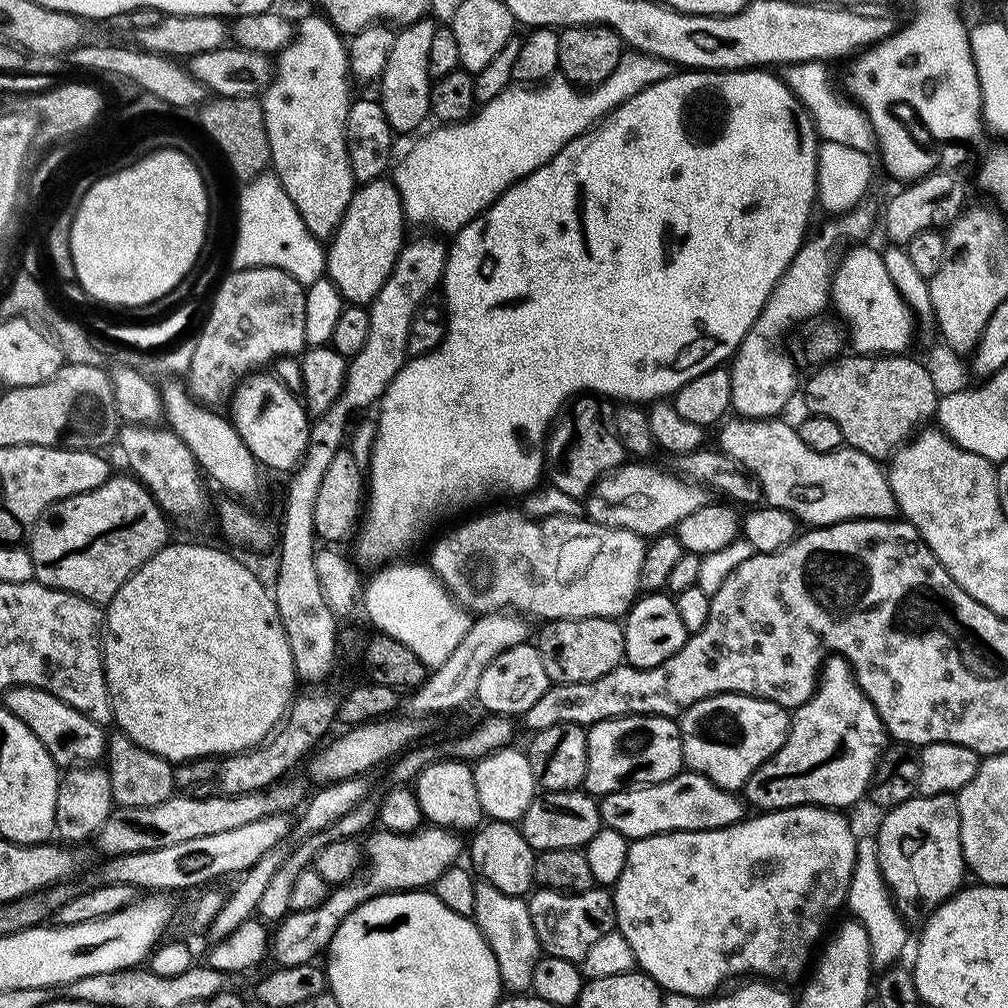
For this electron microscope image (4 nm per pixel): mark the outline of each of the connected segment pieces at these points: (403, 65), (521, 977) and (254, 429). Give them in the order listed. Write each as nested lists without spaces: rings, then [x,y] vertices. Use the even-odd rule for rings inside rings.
[[[432,18],[415,20],[413,24],[403,25],[396,32],[394,42],[390,46],[384,72],[378,81],[378,87],[380,87],[378,99],[386,114],[386,122],[392,127],[393,133],[412,132],[424,119],[429,119],[433,81],[430,79],[428,68],[430,50],[437,27],[437,21],[432,21]]]
[[[477,883],[474,890],[474,910],[471,914],[481,934],[486,938],[498,962],[500,983],[509,993],[524,994],[532,987],[534,966],[539,962],[542,949],[530,918],[528,900],[519,896],[502,894],[498,886]],[[509,988],[509,989],[508,989]]]
[[[256,374],[249,375],[246,382],[239,385],[234,396],[236,409],[230,414],[230,421],[258,465],[288,474],[297,467],[307,450],[310,416],[303,403],[292,397],[291,390],[280,384],[278,377],[268,376],[265,380],[258,377]]]

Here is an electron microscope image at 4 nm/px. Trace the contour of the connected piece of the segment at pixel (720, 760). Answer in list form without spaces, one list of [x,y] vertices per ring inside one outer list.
[[[727,692],[694,702],[689,708],[683,709],[678,723],[685,765],[699,776],[706,777],[711,784],[717,784],[718,787],[736,794],[743,789],[750,774],[754,774],[754,770],[758,770],[762,762],[770,759],[786,743],[792,718],[789,709],[780,704],[757,696],[743,696],[740,692]]]

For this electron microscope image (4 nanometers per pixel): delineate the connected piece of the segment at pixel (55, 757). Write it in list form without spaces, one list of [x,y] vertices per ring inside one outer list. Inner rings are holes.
[[[12,686],[5,692],[8,693],[2,700],[3,707],[11,710],[22,722],[26,722],[26,726],[30,726],[30,730],[38,738],[38,742],[42,742],[42,746],[46,746],[50,758],[57,767],[67,770],[92,766],[99,761],[96,760],[99,756],[101,759],[105,755],[105,729],[92,719],[86,718],[86,714],[74,710],[74,706],[62,702],[62,698],[54,698],[54,694],[41,688],[23,686]]]

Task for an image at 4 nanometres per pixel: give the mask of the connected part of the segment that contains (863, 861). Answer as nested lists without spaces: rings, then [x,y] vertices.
[[[861,839],[856,845],[856,865],[846,904],[849,909],[852,907],[851,915],[860,922],[865,928],[866,934],[869,935],[869,948],[872,951],[873,965],[895,965],[899,961],[896,959],[904,952],[904,943],[908,940],[908,932],[904,929],[903,922],[905,923],[905,921],[902,919],[880,873],[875,839]]]

